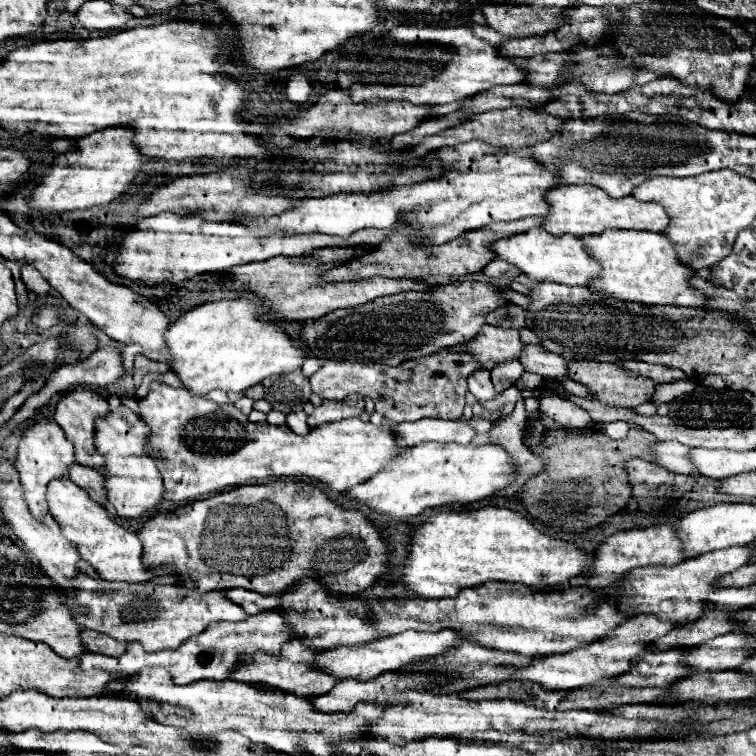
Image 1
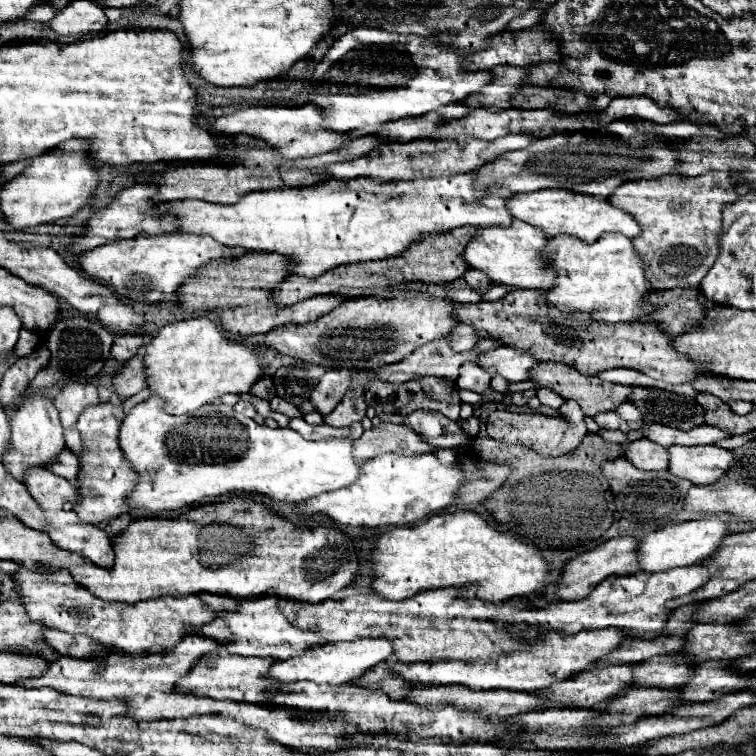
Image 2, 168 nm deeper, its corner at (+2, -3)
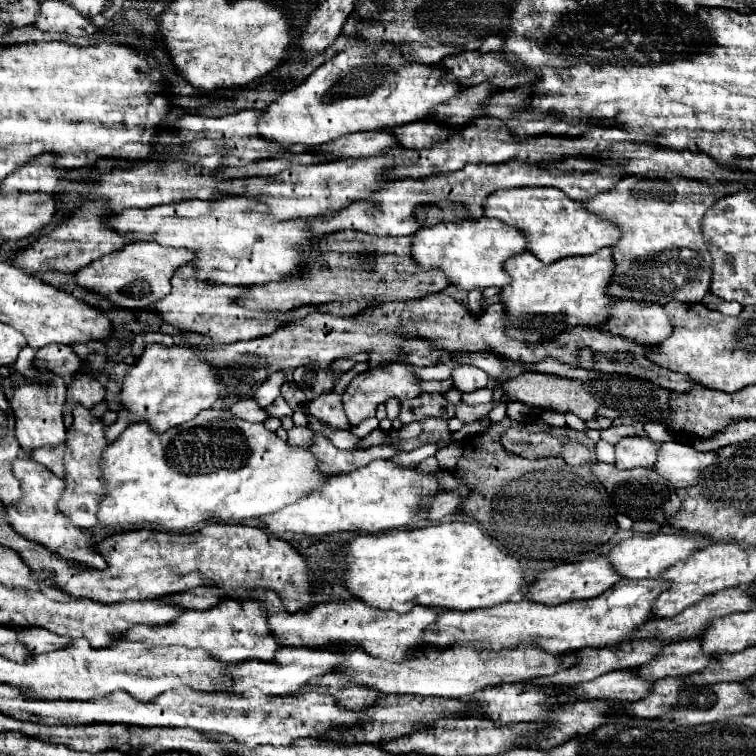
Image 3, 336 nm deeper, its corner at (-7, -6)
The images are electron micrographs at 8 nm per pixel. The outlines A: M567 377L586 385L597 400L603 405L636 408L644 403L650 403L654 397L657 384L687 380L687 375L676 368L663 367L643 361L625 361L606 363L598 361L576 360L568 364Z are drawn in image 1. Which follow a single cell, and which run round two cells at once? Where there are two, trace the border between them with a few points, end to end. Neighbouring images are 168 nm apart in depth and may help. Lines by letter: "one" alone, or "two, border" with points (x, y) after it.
A: two, border (616, 363), (638, 374), (648, 376), (657, 383)

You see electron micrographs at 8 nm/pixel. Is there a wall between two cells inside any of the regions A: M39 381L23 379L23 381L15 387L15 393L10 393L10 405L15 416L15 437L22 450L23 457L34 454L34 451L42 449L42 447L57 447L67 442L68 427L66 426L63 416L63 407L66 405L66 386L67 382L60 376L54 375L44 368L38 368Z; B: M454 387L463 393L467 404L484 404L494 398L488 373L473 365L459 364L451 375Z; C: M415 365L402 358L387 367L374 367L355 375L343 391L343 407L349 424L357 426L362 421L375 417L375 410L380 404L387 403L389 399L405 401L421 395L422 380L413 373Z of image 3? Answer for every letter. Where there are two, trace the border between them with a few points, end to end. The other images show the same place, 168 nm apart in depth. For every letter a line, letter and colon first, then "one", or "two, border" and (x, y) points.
A: one
B: two, border (490, 386), (487, 385), (463, 394)
C: one

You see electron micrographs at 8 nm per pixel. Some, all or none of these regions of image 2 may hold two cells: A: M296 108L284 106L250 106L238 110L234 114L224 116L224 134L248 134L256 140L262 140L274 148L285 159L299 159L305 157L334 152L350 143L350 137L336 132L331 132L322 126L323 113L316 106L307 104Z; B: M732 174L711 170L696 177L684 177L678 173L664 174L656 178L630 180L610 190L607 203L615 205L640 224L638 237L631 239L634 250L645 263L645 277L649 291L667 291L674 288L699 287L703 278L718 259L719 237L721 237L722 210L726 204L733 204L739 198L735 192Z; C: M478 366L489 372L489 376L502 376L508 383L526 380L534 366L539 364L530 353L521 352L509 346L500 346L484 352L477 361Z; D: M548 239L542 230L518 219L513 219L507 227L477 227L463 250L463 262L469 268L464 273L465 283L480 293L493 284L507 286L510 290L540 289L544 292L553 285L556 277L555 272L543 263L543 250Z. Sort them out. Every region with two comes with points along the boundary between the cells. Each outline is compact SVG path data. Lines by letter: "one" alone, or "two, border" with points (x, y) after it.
A: one
B: one
C: one
D: two, border (469, 269), (481, 271), (493, 283)

